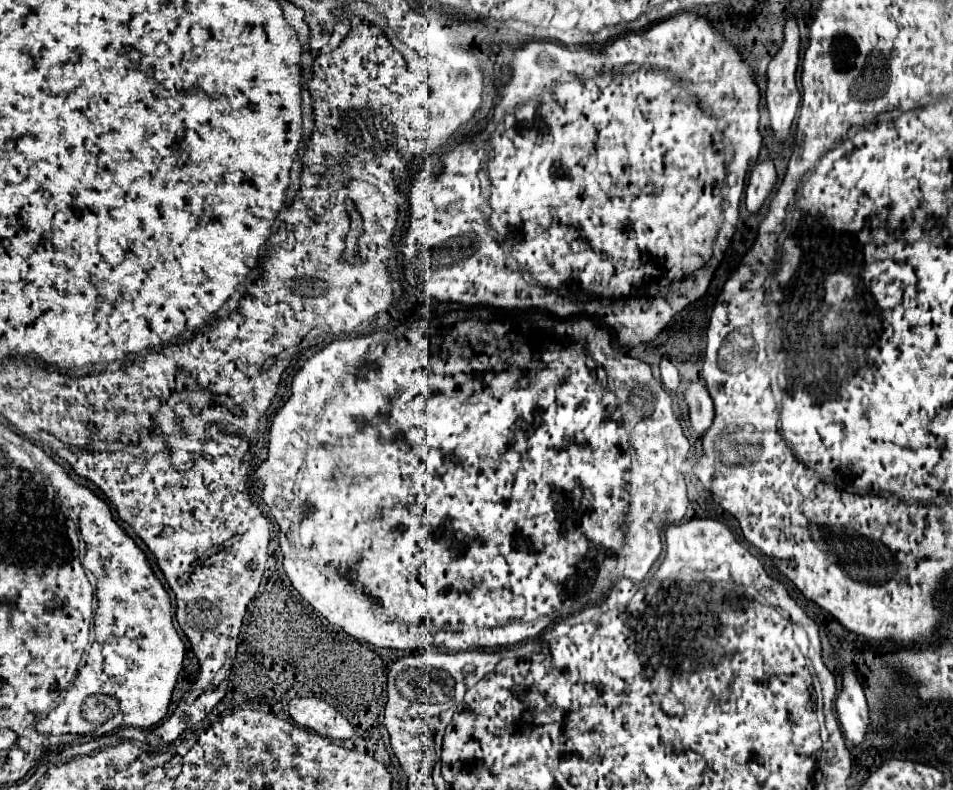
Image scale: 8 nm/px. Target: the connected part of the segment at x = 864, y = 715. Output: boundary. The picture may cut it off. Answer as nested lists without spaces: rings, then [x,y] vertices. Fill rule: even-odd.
[[[843,667],[843,691],[835,701],[835,709],[845,739],[853,745],[861,745],[869,727],[869,707],[865,701],[863,687],[859,685],[855,673],[849,667]]]

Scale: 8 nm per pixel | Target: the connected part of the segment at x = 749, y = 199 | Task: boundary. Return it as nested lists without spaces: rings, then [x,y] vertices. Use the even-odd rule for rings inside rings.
[[[771,159],[757,161],[751,167],[751,175],[749,175],[747,191],[745,191],[745,195],[747,195],[745,203],[751,213],[757,213],[763,207],[765,199],[769,197],[773,185],[775,185],[775,179],[777,179],[777,173],[775,173],[775,165]]]

